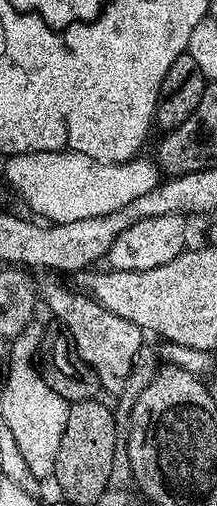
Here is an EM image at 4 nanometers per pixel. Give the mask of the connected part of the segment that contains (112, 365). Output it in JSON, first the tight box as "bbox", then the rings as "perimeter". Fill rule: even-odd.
{"bbox":[41,282,145,392],"perimeter":[[[51,282],[47,287],[42,287],[41,298],[47,301],[51,314],[56,323],[67,331],[67,335],[75,341],[77,352],[91,366],[91,370],[99,378],[99,385],[104,391],[114,390],[119,392],[125,384],[126,378],[133,368],[134,357],[145,345],[144,331],[137,324],[129,320],[121,320],[101,304],[97,304],[86,294],[76,292],[74,289],[66,290],[63,286]]]}

